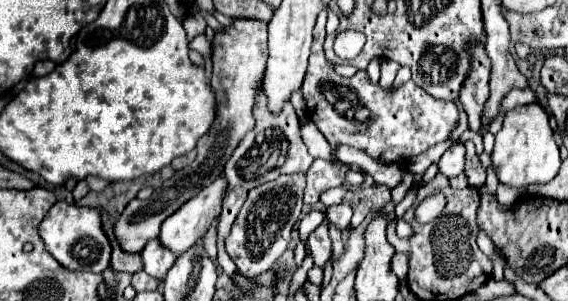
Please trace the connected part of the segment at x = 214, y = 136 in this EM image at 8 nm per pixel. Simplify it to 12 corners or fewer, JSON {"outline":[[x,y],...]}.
{"outline":[[267,24],[215,34],[215,122],[197,158],[113,232],[141,252],[161,222],[215,180],[243,134],[267,62]]}

